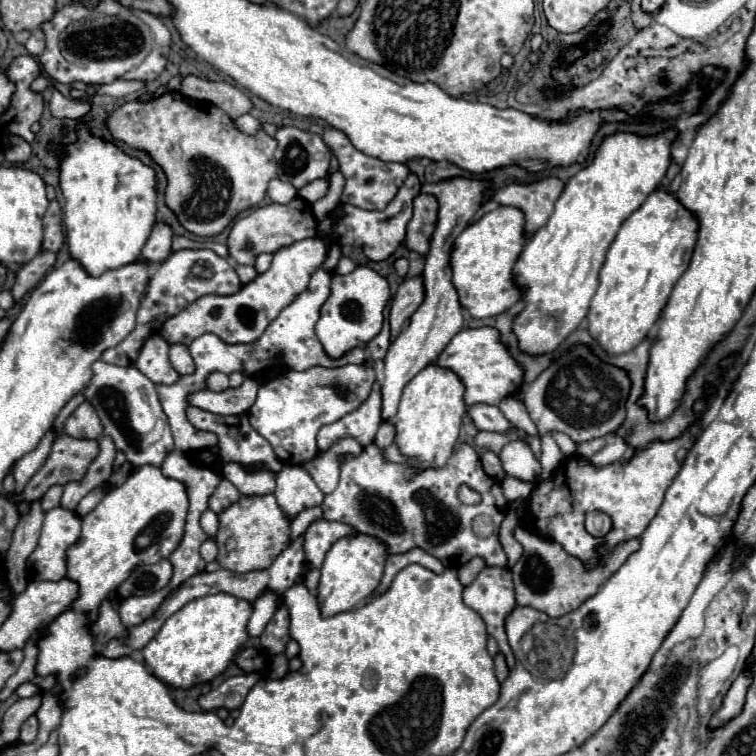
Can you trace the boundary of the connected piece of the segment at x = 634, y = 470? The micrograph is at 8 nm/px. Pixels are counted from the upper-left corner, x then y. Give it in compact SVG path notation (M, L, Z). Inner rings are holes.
M733 353L719 363L721 369L719 383L717 385L705 383L703 397L697 399L697 403L693 405L695 421L689 425L689 431L685 431L685 435L679 435L677 439L669 439L669 443L649 443L649 447L641 447L641 451L633 451L633 459L625 459L625 463L615 461L599 469L585 457L577 457L577 455L567 457L559 465L559 471L555 471L553 477L541 479L535 485L531 497L525 501L527 505L521 515L521 523L527 529L531 529L537 537L541 535L551 537L571 557L577 557L585 565L585 569L597 567L601 559L609 551L613 551L613 547L617 547L619 543L641 537L641 531L645 531L645 527L649 527L649 523L657 515L665 491L669 489L669 485L673 483L673 479L681 469L683 461L677 459L677 451L679 449L689 451L693 447L693 439L701 429L701 417L707 411L709 401L715 399L719 387L725 383L729 371L735 369L737 361L739 361L739 353ZM589 511L603 511L611 517L613 527L605 537L595 537L585 531L583 523L585 523L585 513Z

